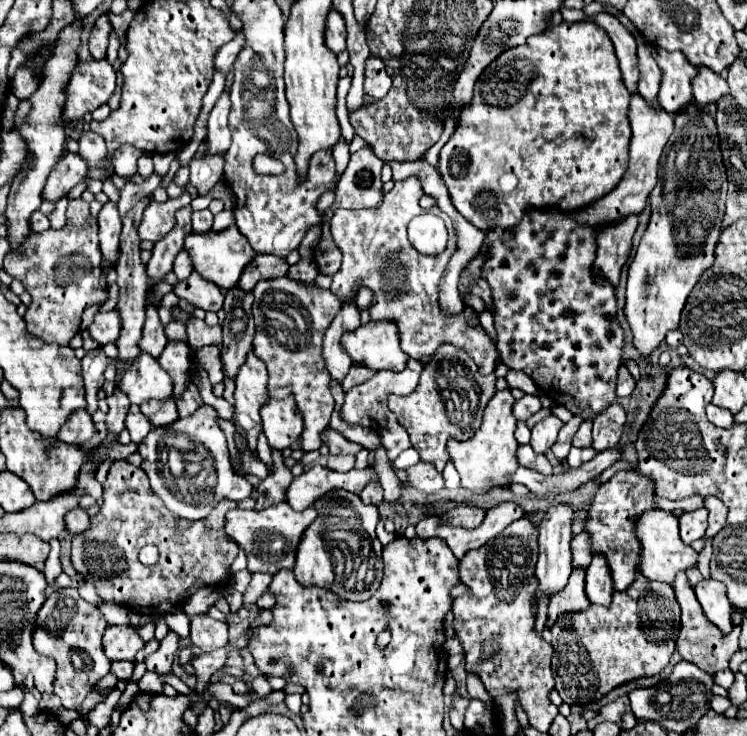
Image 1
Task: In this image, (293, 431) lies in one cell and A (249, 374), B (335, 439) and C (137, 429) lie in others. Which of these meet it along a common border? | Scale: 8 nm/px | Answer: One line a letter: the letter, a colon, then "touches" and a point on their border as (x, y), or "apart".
A: touches (259, 413)
B: apart
C: apart

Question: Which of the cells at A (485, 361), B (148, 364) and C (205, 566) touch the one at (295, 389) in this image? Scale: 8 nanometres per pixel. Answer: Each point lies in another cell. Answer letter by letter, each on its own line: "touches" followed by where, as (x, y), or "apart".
A: touches (335, 294)
B: apart
C: apart

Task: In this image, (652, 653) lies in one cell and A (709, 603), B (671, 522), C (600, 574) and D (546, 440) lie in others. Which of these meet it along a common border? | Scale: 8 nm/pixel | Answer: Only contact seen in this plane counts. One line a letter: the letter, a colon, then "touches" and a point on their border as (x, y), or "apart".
A: apart
B: touches (653, 580)
C: touches (604, 604)
D: apart

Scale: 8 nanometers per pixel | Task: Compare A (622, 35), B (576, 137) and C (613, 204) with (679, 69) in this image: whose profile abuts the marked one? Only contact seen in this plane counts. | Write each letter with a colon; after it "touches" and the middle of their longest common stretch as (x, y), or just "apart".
A: apart
B: apart
C: touches (664, 108)

